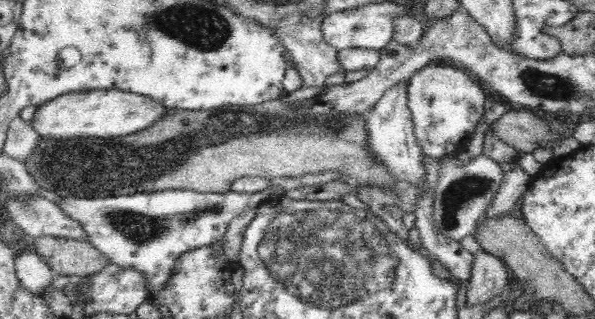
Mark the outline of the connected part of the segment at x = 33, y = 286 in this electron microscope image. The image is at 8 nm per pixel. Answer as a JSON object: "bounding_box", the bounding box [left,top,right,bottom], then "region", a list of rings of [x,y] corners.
{"bounding_box":[16,249,54,296],"region":[[[33,249],[18,252],[16,258],[16,274],[21,286],[30,293],[42,296],[52,284],[54,274],[45,259]]]}

